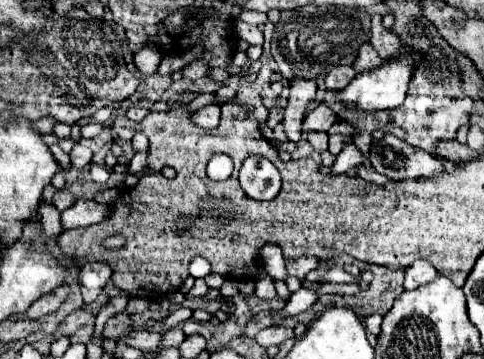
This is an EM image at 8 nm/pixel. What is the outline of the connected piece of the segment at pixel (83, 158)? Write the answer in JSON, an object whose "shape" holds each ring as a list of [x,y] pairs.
{"shape":[[[75,144],[73,150],[69,152],[69,158],[71,158],[73,168],[85,168],[91,162],[91,150],[81,146],[81,144]]]}

